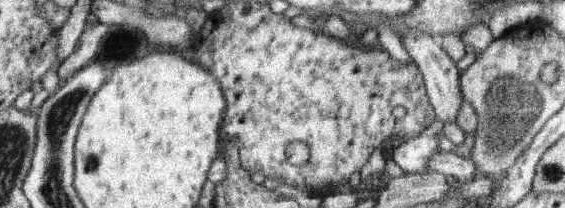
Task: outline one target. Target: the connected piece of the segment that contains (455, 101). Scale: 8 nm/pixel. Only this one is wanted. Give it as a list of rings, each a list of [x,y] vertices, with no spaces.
[[[409,30],[402,35],[401,43],[424,76],[428,97],[430,97],[432,105],[435,106],[437,119],[443,123],[450,124],[455,123],[455,121],[457,123],[465,99],[461,86],[462,72],[457,63],[443,51],[441,42],[437,37],[427,37],[417,30]]]

